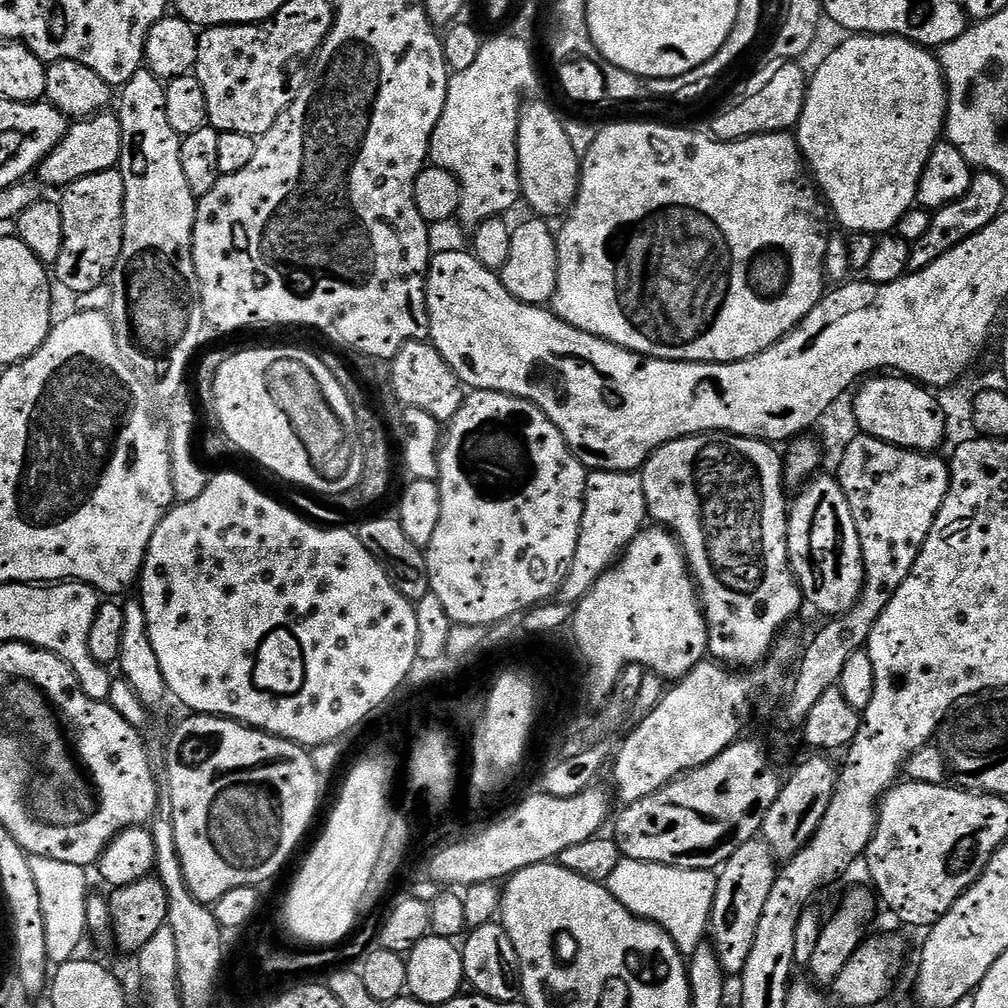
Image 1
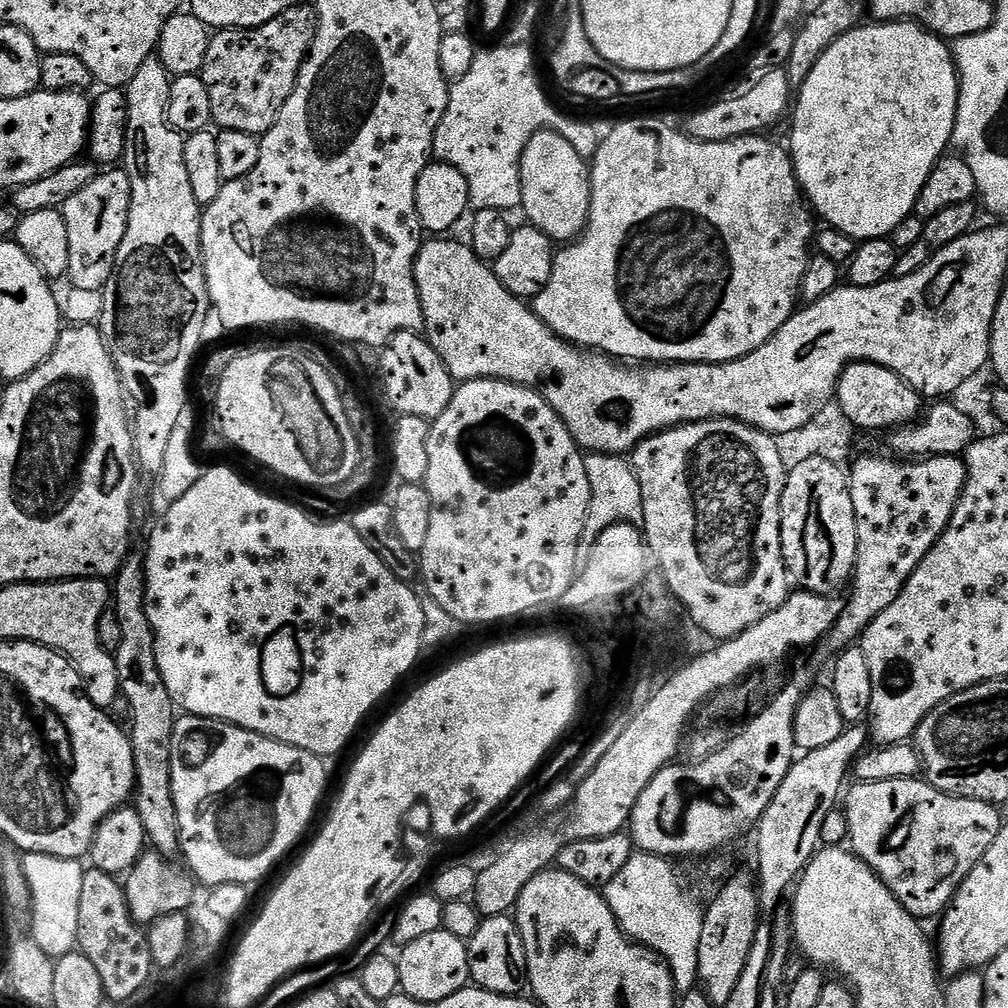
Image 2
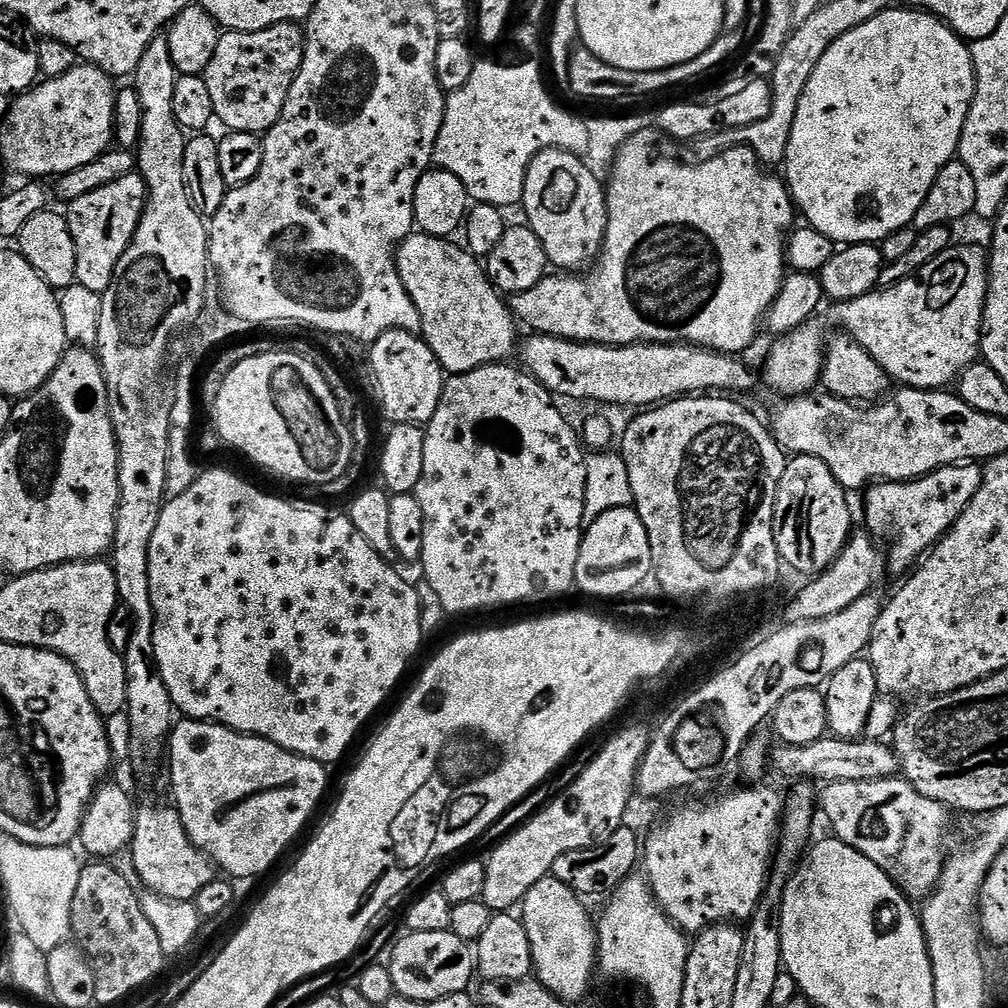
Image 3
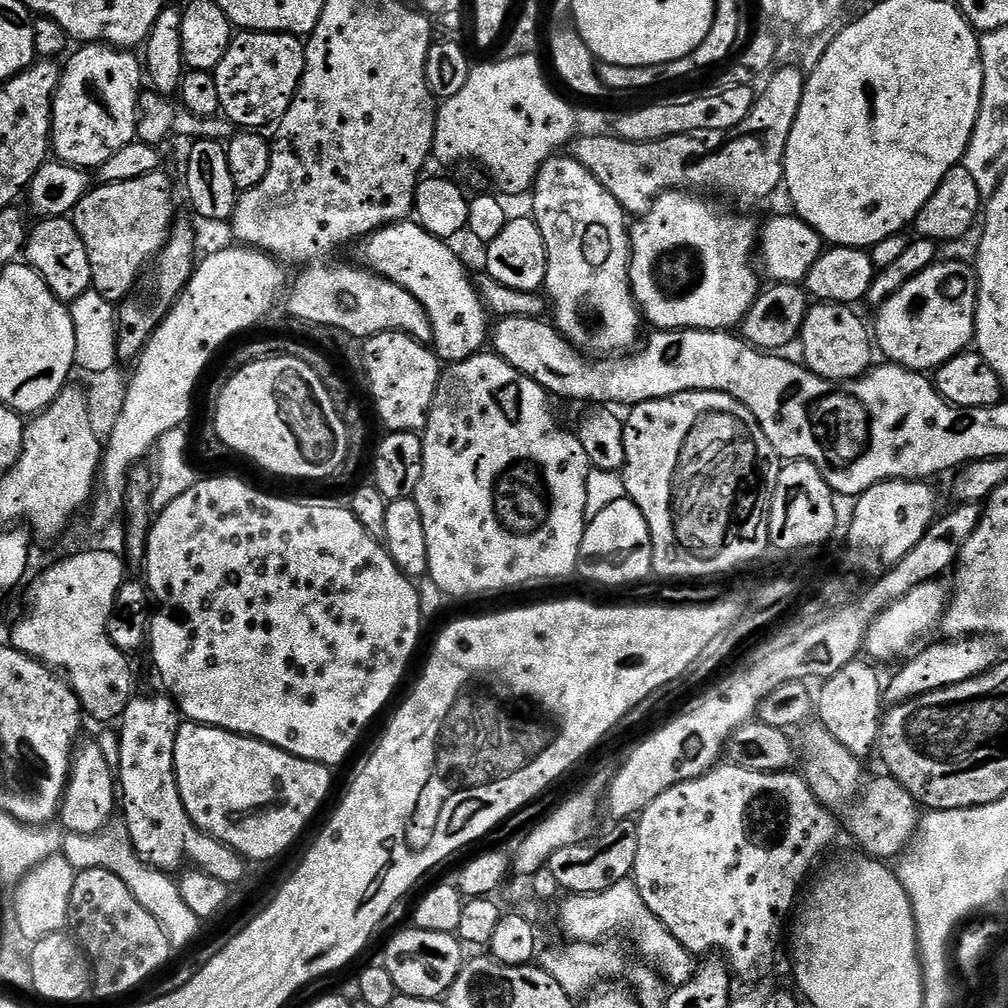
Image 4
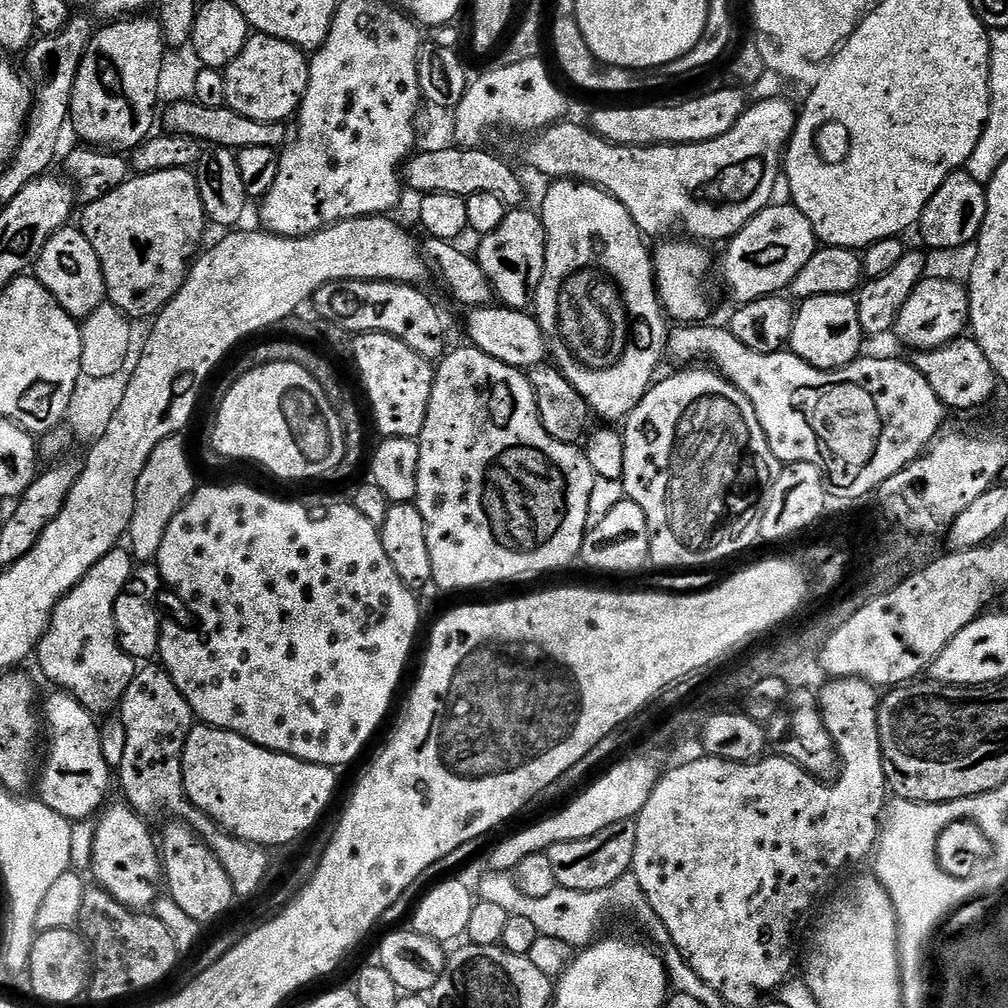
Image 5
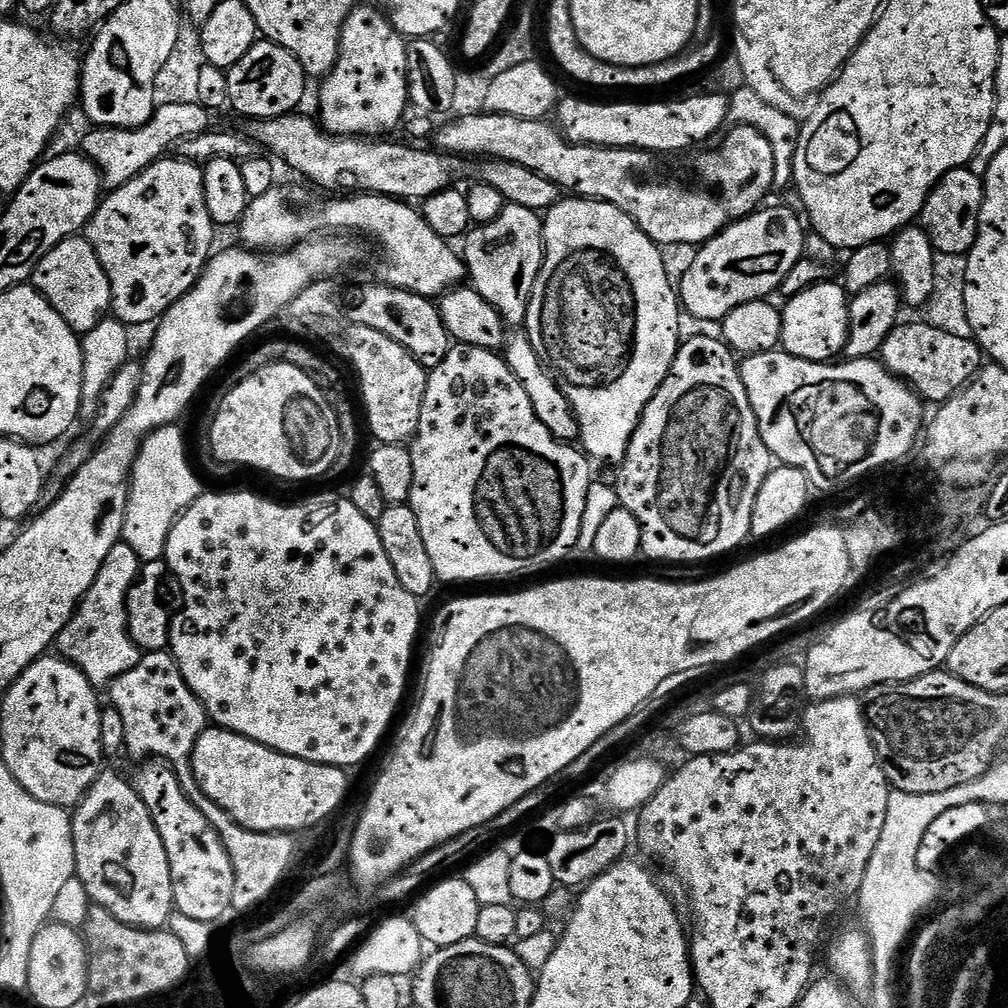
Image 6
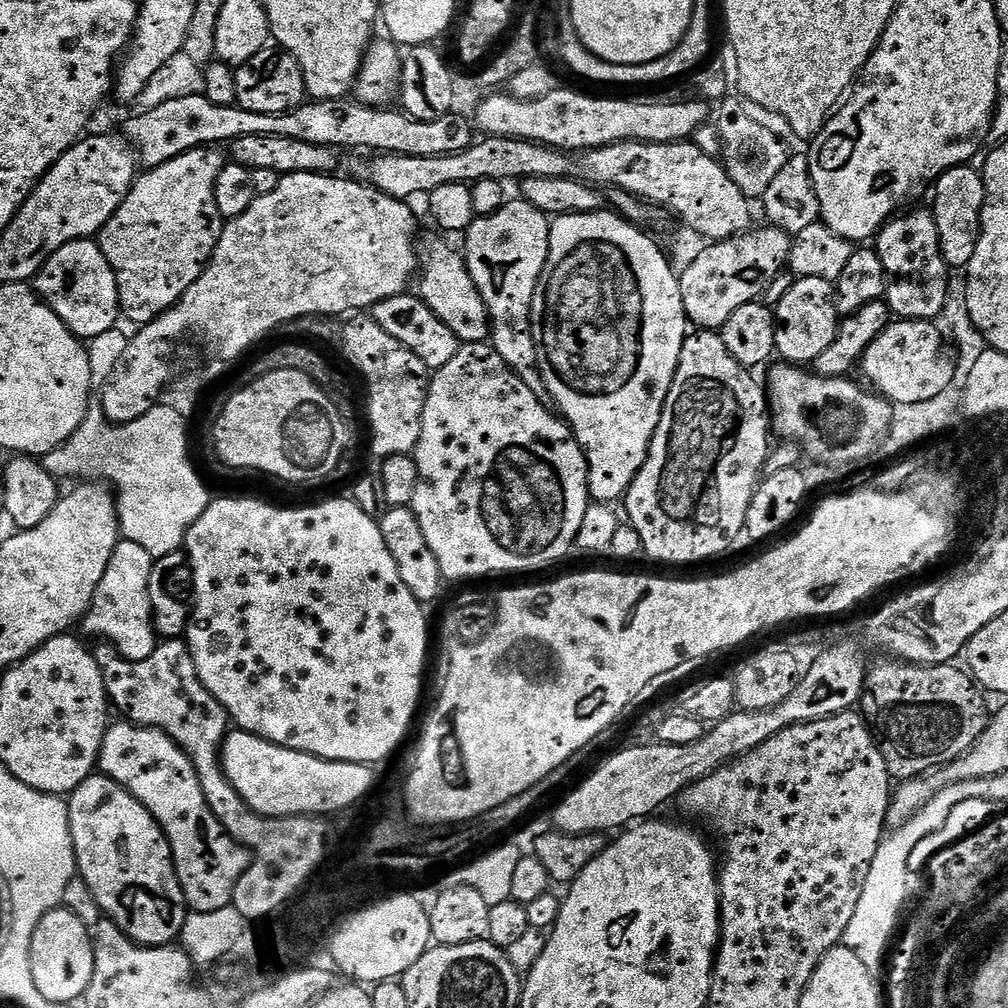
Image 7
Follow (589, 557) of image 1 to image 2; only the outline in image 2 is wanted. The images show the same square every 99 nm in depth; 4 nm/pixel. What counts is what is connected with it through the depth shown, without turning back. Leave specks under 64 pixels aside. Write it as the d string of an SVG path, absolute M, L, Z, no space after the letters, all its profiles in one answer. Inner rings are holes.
M589 452L585 455L584 465L590 478L590 506L588 517L584 523L584 533L580 535L580 547L590 550L596 544L596 539L615 524L644 523L644 507L642 506L642 486L632 466L631 459L610 452Z

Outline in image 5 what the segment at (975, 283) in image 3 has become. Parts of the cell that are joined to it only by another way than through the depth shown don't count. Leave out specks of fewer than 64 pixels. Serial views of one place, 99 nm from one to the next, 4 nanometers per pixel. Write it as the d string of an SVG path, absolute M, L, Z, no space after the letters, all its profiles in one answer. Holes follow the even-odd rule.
M932 279L921 280L919 286L906 298L900 313L896 318L896 327L894 336L897 336L904 344L909 344L912 350L923 350L925 348L940 348L943 344L949 344L950 341L957 339L960 332L969 327L968 323L968 290L963 283L954 281L940 281Z

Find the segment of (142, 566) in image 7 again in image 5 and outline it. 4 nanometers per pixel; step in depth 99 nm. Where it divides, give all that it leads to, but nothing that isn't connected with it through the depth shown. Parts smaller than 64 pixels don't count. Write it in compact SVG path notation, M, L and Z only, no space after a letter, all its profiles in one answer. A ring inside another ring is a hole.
M120 551L107 552L62 597L52 612L48 629L34 651L34 660L40 663L45 678L56 684L52 686L67 692L97 718L107 717L119 709L120 700L126 694L126 686L130 686L138 670L137 661L124 653L116 638L116 599L133 579L131 576L134 576L131 555L127 551Z

